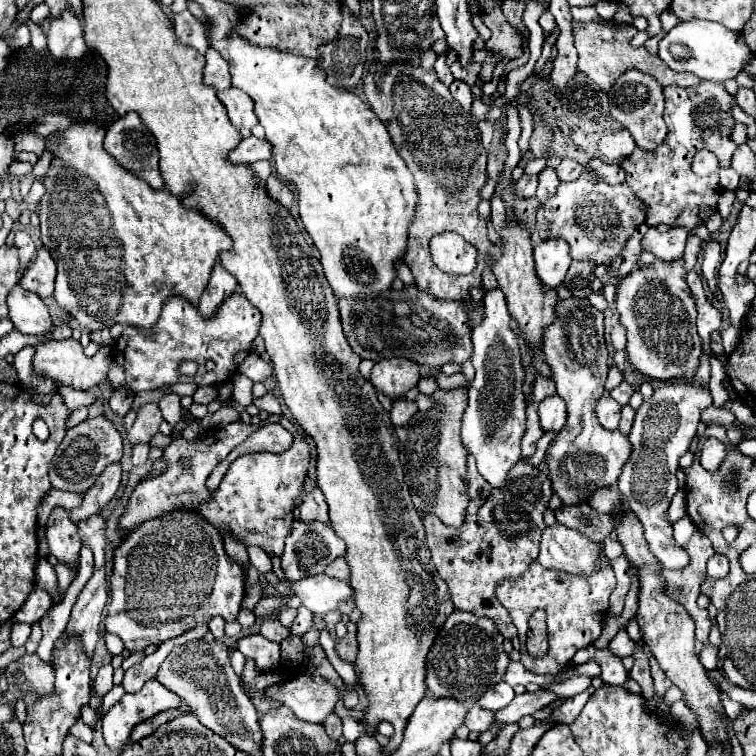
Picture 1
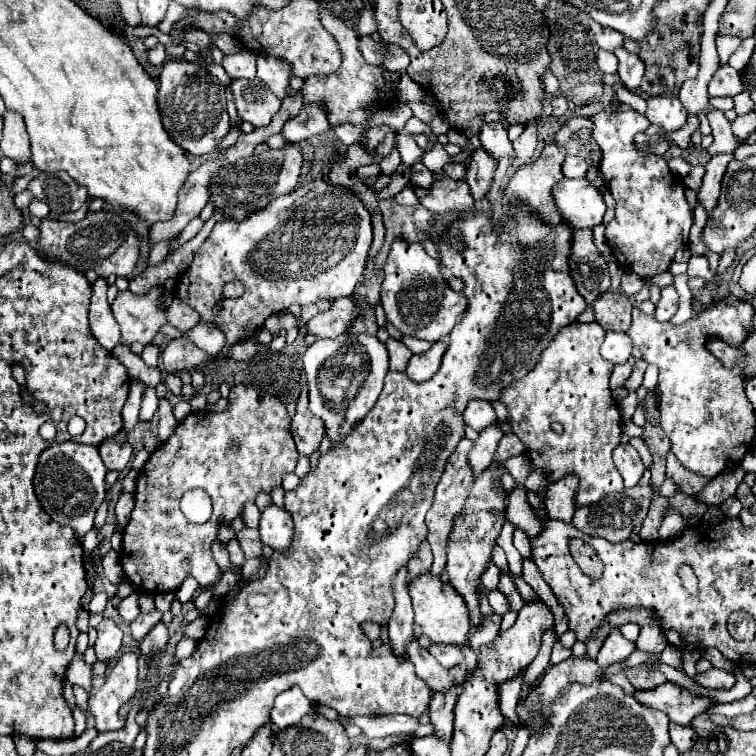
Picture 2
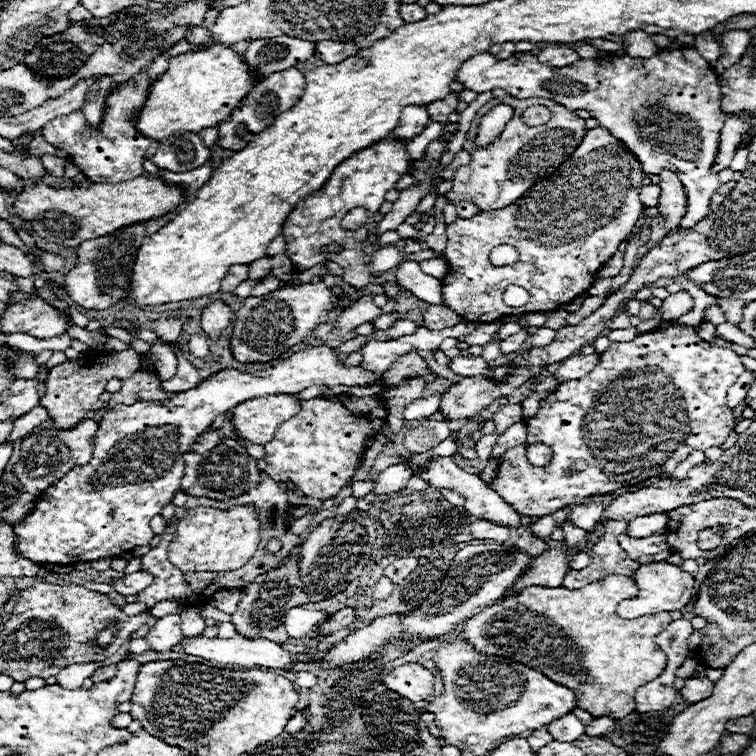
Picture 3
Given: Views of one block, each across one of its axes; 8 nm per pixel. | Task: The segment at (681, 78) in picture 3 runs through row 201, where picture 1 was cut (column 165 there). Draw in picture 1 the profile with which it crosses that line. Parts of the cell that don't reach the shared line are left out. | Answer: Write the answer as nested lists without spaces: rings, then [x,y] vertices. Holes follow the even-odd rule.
[[[155,678],[144,684],[144,688],[136,694],[124,694],[110,710],[108,714],[102,718],[102,734],[104,734],[104,742],[108,746],[108,750],[120,754],[124,750],[124,746],[130,742],[130,732],[136,724],[154,718],[156,714],[164,712],[164,710],[172,710],[172,708],[180,708],[182,698],[176,696],[174,692],[170,692],[168,688],[164,688]]]

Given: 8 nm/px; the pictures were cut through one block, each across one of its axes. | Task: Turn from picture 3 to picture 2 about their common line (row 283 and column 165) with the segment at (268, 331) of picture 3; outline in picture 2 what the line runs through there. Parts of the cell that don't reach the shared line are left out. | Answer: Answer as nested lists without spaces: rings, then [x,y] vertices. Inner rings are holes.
[[[152,288],[148,294],[136,296],[132,292],[118,292],[110,310],[120,326],[120,344],[132,346],[134,342],[150,344],[160,326],[166,324],[164,308],[160,308],[160,288]]]

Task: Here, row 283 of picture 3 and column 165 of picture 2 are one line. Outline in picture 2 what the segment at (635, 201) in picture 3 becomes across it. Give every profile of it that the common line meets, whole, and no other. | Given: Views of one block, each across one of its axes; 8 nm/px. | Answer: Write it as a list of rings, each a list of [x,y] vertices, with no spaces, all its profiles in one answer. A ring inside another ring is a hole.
[[[232,386],[230,388],[230,408],[222,414],[214,412],[194,412],[188,414],[176,428],[176,432],[150,456],[136,480],[136,504],[130,514],[130,522],[122,534],[122,552],[120,564],[126,580],[136,588],[148,594],[162,594],[180,588],[186,580],[186,570],[182,568],[182,560],[190,558],[190,576],[194,576],[200,588],[212,588],[220,578],[220,568],[212,558],[212,542],[218,538],[218,528],[222,522],[210,518],[204,524],[192,524],[180,510],[180,500],[184,492],[202,488],[210,498],[214,512],[224,514],[224,524],[230,524],[236,516],[242,514],[246,502],[254,502],[260,492],[270,494],[276,486],[282,484],[282,474],[294,472],[298,460],[298,452],[294,448],[294,440],[290,434],[290,416],[286,412],[284,402],[268,392],[260,392],[252,386]],[[236,438],[240,442],[240,452],[230,452],[230,442]]]

